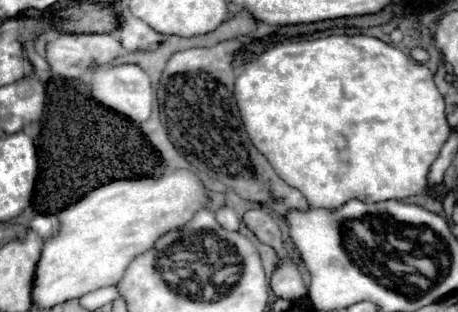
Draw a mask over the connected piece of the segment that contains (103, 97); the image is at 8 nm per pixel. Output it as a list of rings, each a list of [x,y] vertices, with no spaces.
[[[124,64],[124,66],[100,66],[92,70],[92,94],[98,102],[104,106],[128,116],[134,122],[144,122],[150,118],[152,102],[154,102],[154,90],[150,76],[138,68],[136,64]]]

